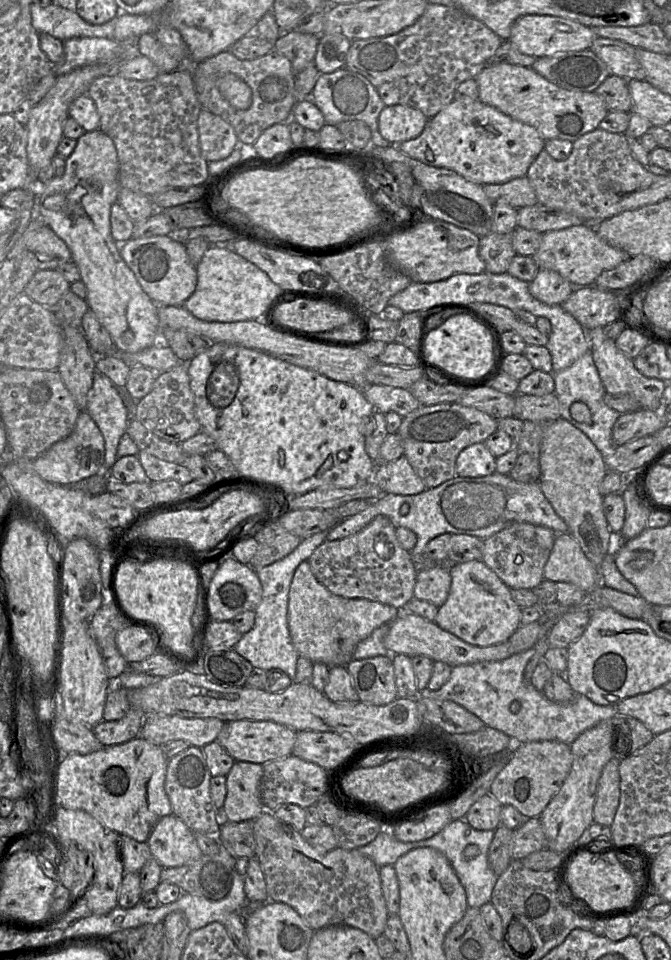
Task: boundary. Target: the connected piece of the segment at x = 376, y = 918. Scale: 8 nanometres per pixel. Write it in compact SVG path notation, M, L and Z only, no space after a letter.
M265 810L254 821L255 857L258 859L266 882L268 899L291 906L314 931L333 925L358 928L372 938L382 935L390 915L383 896L379 867L358 849L337 847L331 851L318 851L307 843L301 833Z

